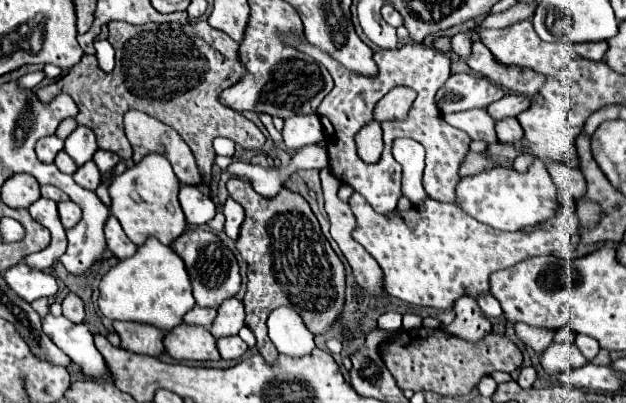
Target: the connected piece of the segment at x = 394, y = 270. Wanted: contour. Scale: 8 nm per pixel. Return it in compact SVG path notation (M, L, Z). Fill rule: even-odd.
M353 192L349 206L357 218L353 238L377 260L383 270L383 290L403 302L433 308L453 308L461 296L479 298L491 294L489 276L495 270L509 268L533 256L553 254L563 260L577 258L571 236L577 234L577 204L571 194L559 194L557 214L531 232L499 232L483 226L459 206L433 202L425 198L409 210L383 216L371 204Z

